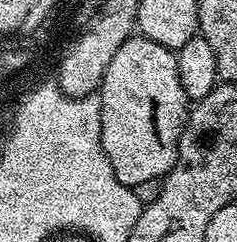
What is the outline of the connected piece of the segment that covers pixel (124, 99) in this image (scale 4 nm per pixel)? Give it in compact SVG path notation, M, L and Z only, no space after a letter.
M134 34L113 53L97 92L101 105L101 145L117 181L134 189L141 181L162 179L179 155L179 138L187 123L189 100L177 77L175 51Z

